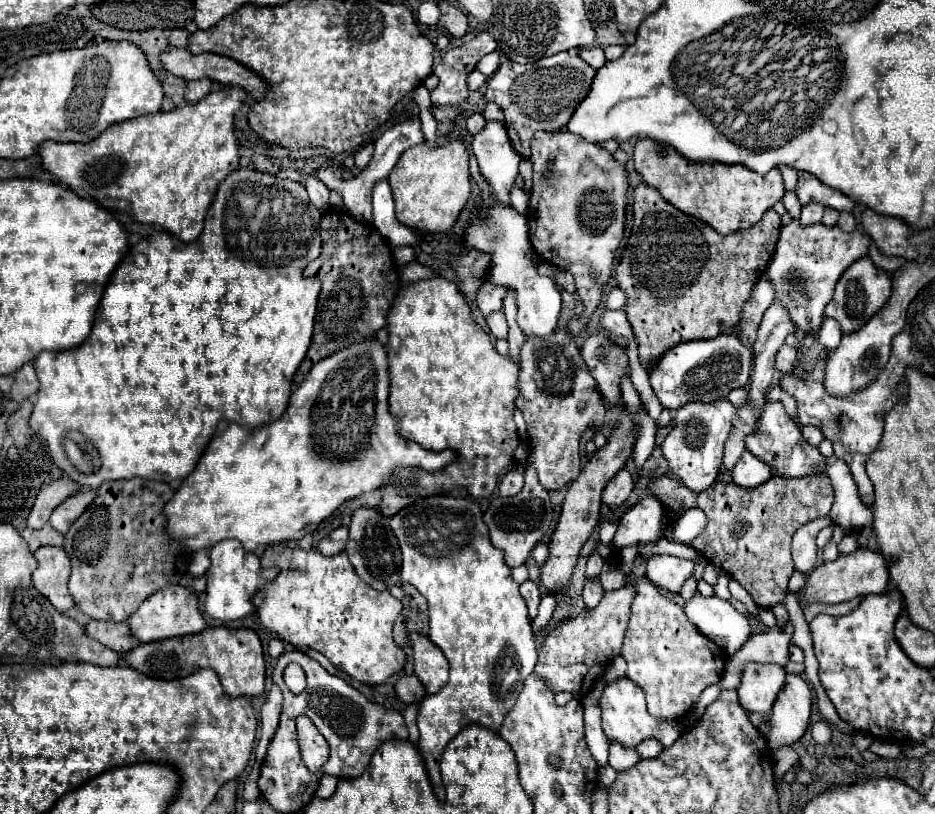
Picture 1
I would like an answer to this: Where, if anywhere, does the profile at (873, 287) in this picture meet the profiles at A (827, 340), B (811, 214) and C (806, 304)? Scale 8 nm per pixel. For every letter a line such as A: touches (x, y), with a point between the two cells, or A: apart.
A: touches (836, 321)
B: apart
C: touches (838, 280)

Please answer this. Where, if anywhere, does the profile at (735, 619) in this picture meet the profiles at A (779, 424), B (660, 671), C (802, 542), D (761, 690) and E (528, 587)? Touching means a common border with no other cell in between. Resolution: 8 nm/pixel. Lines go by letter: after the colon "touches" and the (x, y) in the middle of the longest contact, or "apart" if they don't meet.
A: apart
B: touches (703, 633)
C: apart
D: apart
E: apart

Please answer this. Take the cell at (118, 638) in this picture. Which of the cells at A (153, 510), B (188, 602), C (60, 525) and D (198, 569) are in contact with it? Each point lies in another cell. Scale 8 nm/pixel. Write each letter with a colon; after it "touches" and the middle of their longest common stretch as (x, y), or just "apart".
A: touches (108, 620)
B: touches (132, 634)
C: apart
D: apart

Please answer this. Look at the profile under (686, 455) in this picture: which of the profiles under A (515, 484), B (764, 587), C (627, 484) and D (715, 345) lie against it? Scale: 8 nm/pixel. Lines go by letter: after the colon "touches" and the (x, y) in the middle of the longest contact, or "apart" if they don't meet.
A: apart
B: touches (687, 487)
C: apart
D: touches (701, 401)

